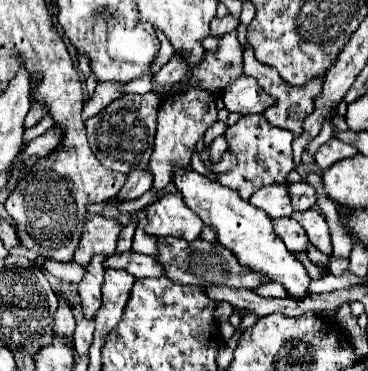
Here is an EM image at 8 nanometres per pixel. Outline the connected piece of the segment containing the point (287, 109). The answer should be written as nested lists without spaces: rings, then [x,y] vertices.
[[[247,43],[243,51],[243,73],[255,78],[259,86],[273,98],[273,104],[271,104],[271,106],[265,110],[265,114],[263,114],[263,116],[267,118],[267,122],[273,124],[273,126],[277,126],[277,128],[289,130],[289,132],[293,132],[293,134],[297,136],[297,134],[301,132],[301,122],[305,120],[307,114],[313,112],[313,100],[315,100],[317,94],[321,92],[323,74],[321,74],[317,80],[309,82],[305,88],[293,88],[293,86],[289,86],[289,84],[285,84],[285,82],[281,80],[281,76],[279,76],[279,73],[274,68],[263,65],[256,59],[254,50],[249,43]]]

